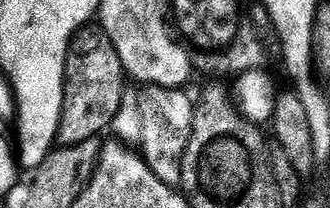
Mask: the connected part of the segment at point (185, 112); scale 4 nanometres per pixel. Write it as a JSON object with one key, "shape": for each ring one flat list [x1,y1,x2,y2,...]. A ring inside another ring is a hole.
{"shape":[[142,86,138,92,138,120,142,123,141,155,156,178,165,184,178,186,182,183,182,159,192,134,195,101,189,100,180,88,152,88]]}

